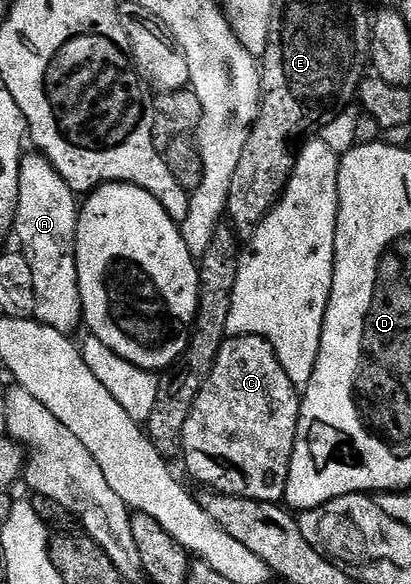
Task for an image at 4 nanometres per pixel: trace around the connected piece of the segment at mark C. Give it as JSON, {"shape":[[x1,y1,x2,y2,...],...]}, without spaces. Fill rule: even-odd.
{"shape":[[231,335,220,345,220,353,216,357,216,365,212,365,212,373,206,378,206,383,198,390,196,401,188,413,188,421,184,421,180,456,186,462,186,471,198,483,203,483,206,489,220,495,235,495,241,499,255,499,265,503,281,504,286,497,290,458,294,452,294,442,298,432,298,408,300,406,300,391,284,373,280,361,276,357,274,347,263,335]]}

